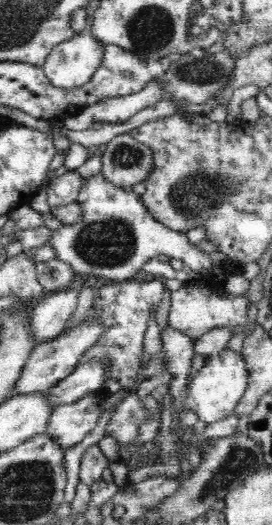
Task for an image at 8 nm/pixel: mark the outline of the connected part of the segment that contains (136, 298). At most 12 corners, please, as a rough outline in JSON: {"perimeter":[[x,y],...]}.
{"perimeter":[[164,279],[98,286],[86,312],[101,333],[81,362],[142,381],[143,340]]}

